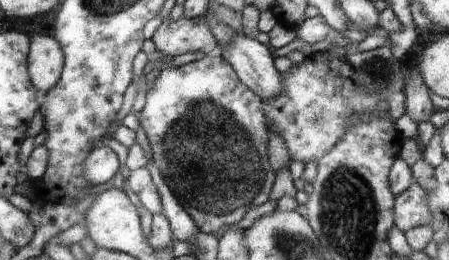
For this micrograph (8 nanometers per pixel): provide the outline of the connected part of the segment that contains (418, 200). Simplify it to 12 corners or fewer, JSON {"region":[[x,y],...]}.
{"region":[[416,181],[396,197],[393,215],[406,233],[430,222],[426,191]]}

